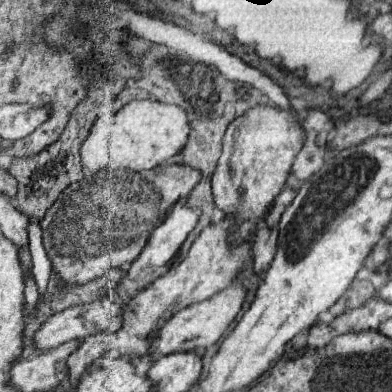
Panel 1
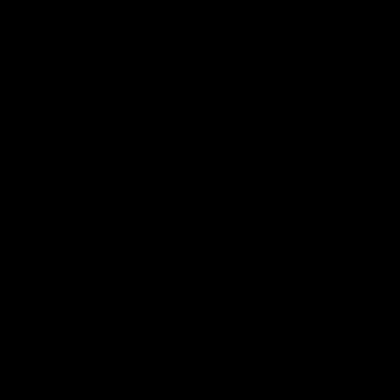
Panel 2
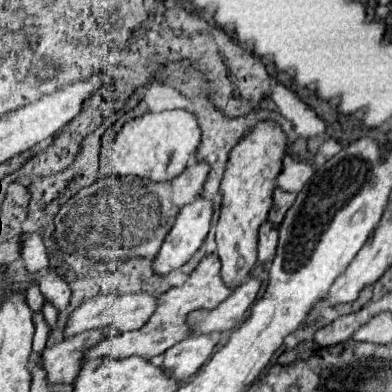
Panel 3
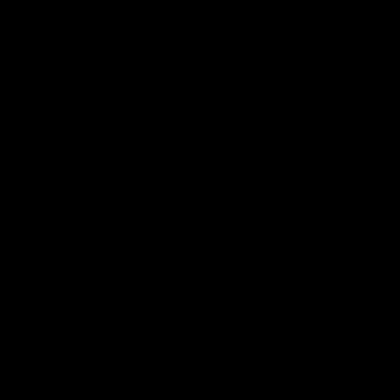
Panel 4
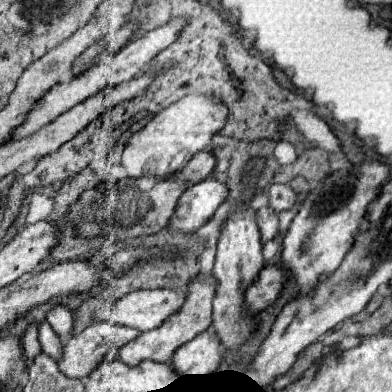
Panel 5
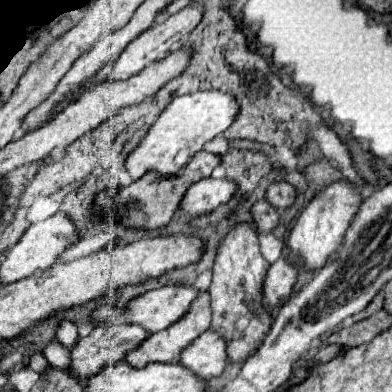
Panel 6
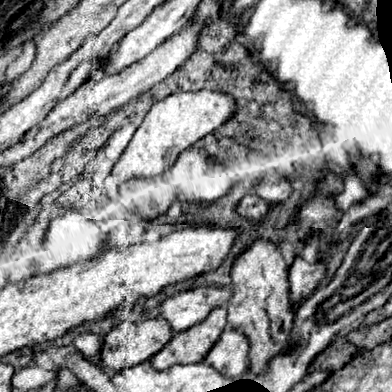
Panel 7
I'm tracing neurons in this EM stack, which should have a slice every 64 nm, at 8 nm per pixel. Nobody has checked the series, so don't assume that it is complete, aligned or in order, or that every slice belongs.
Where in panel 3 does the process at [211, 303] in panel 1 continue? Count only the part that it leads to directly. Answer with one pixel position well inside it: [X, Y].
[230, 312]

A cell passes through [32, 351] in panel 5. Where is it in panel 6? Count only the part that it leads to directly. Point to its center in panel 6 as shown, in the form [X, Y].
[38, 362]

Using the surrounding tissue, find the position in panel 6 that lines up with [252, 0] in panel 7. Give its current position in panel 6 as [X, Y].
[268, 0]

